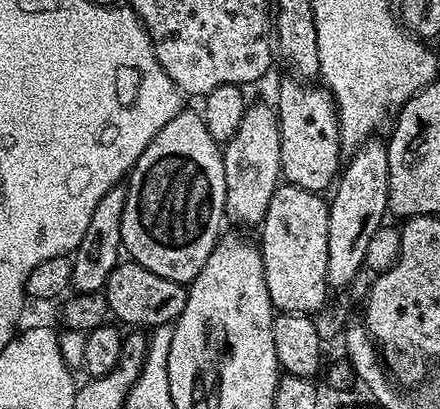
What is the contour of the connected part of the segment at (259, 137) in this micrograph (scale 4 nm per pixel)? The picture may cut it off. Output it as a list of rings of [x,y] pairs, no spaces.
[[[249,103],[242,114],[238,130],[223,145],[222,151],[226,174],[224,211],[227,219],[236,224],[263,224],[270,198],[274,198],[274,190],[282,183],[282,142],[277,109],[273,105],[271,108],[268,104]]]

